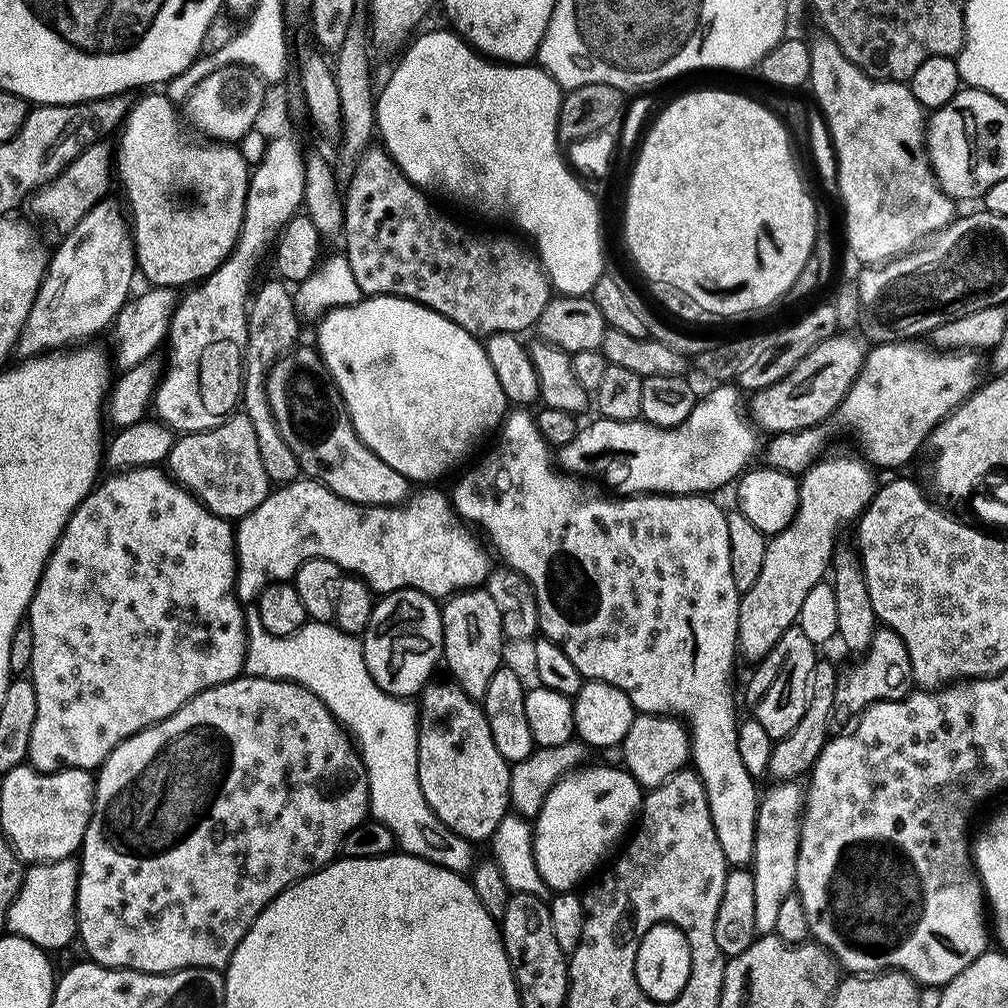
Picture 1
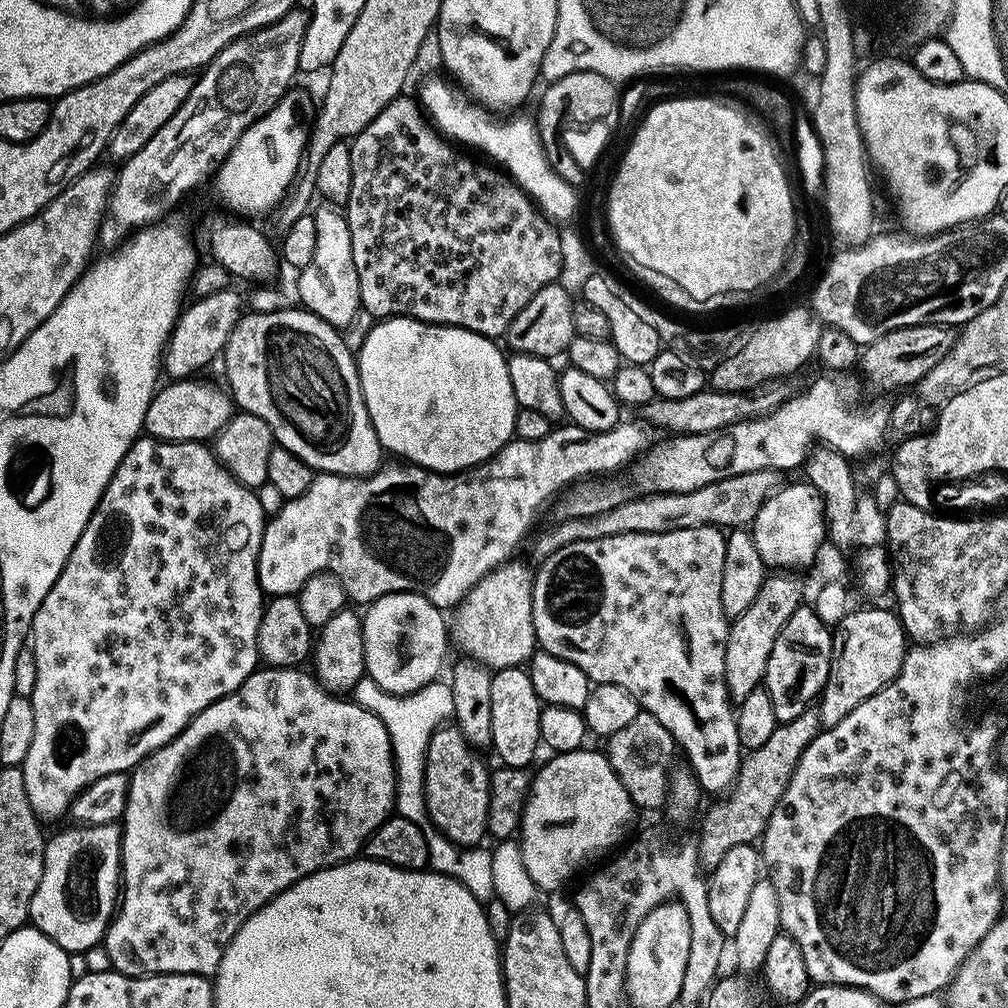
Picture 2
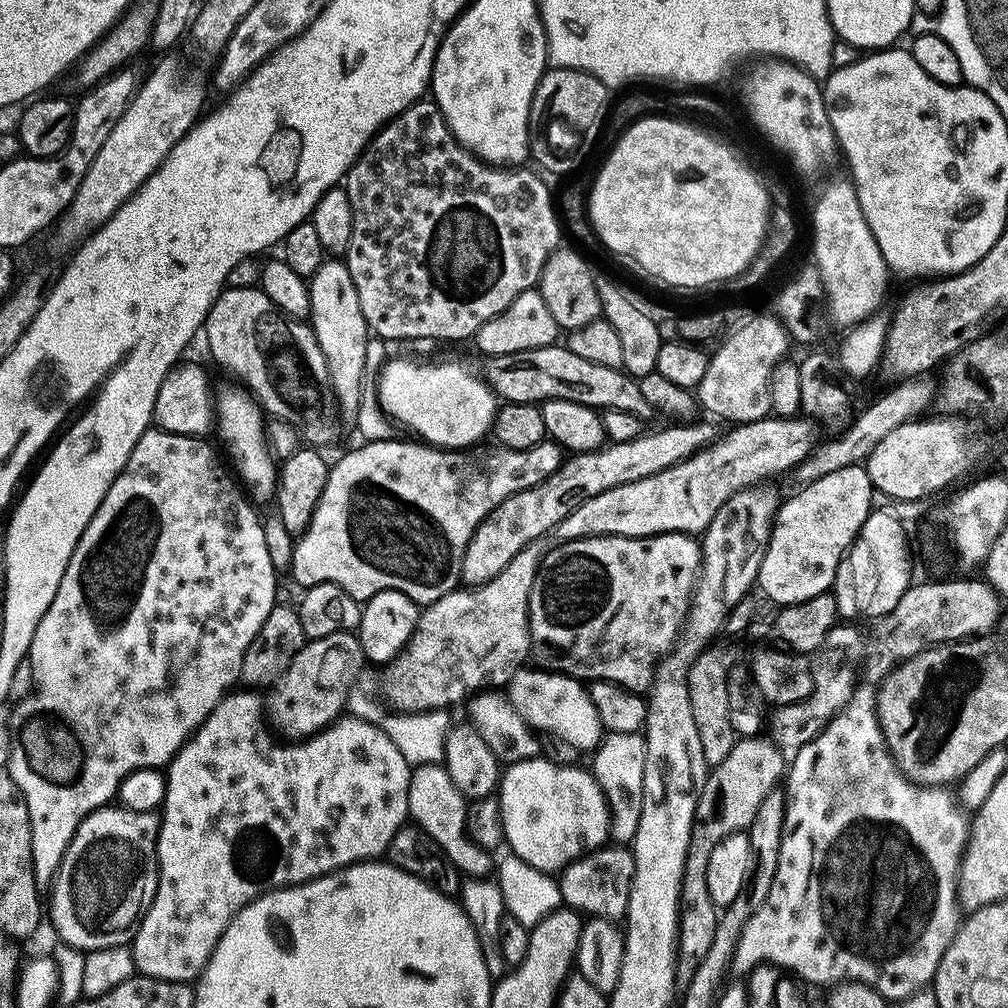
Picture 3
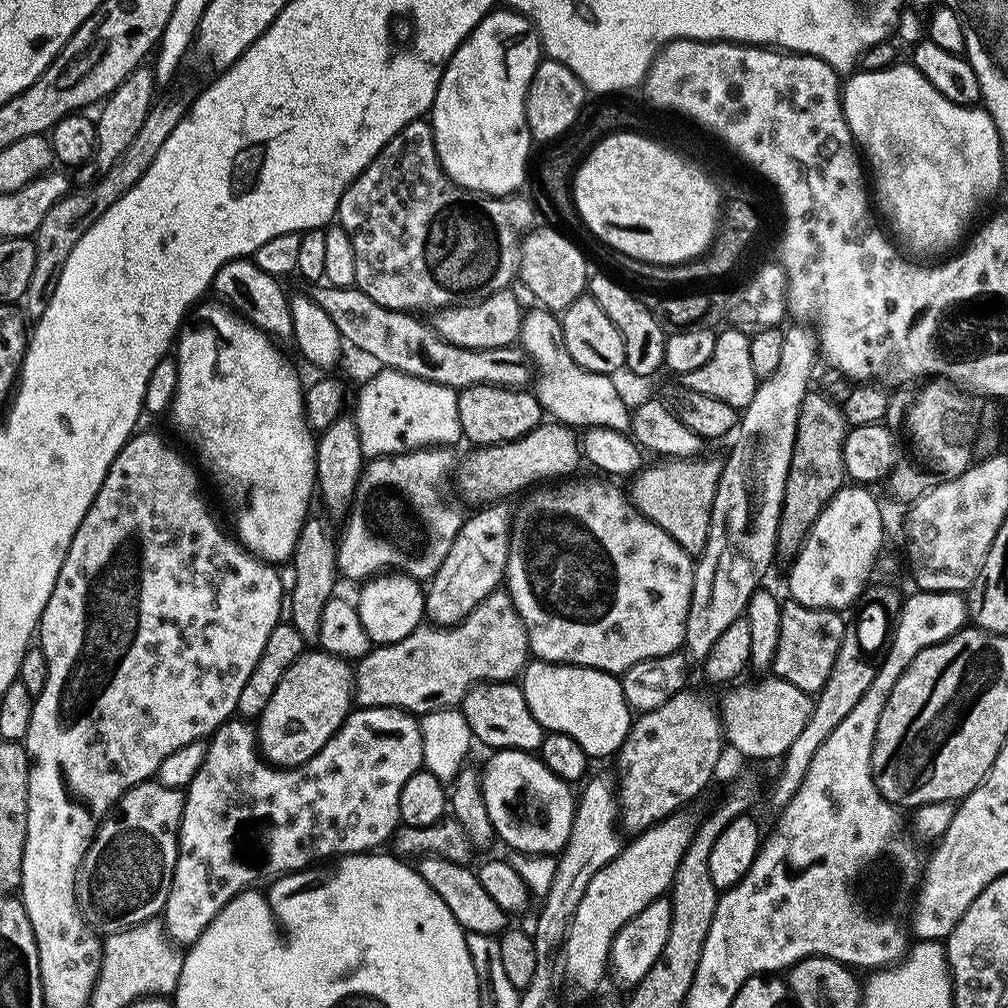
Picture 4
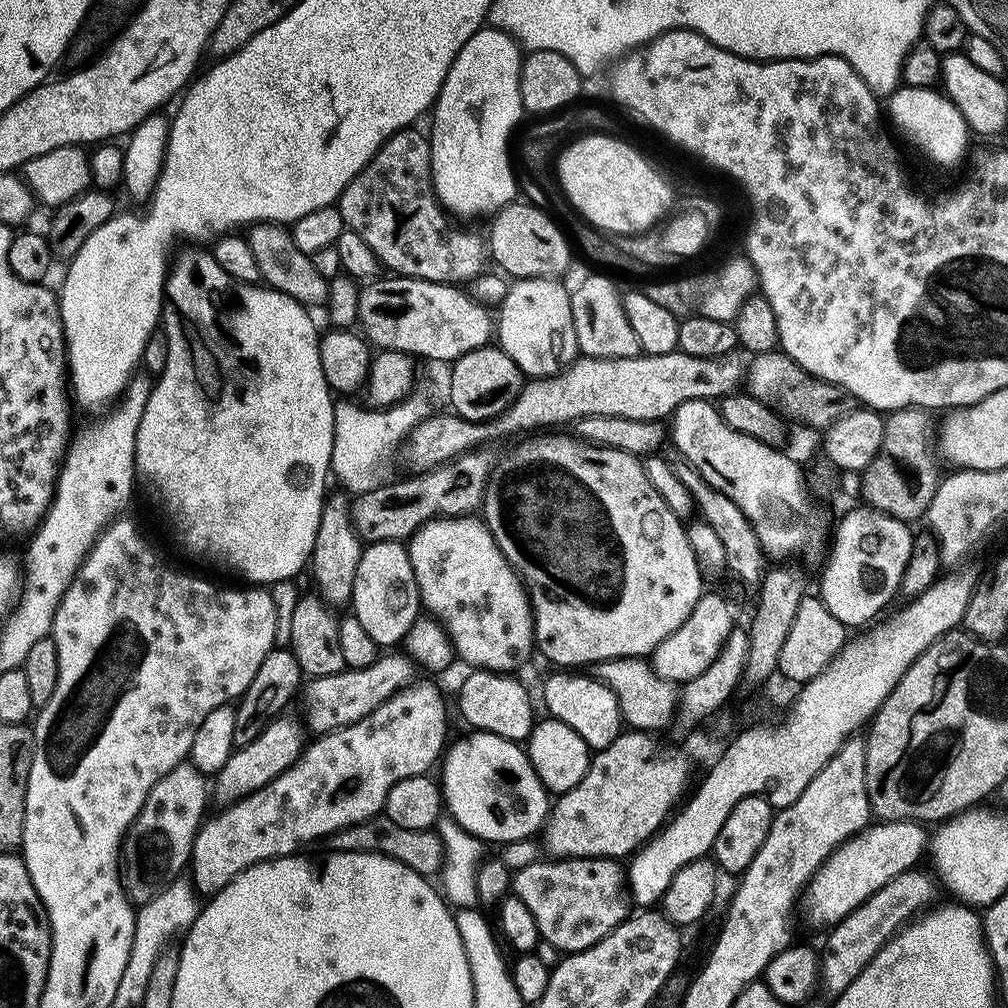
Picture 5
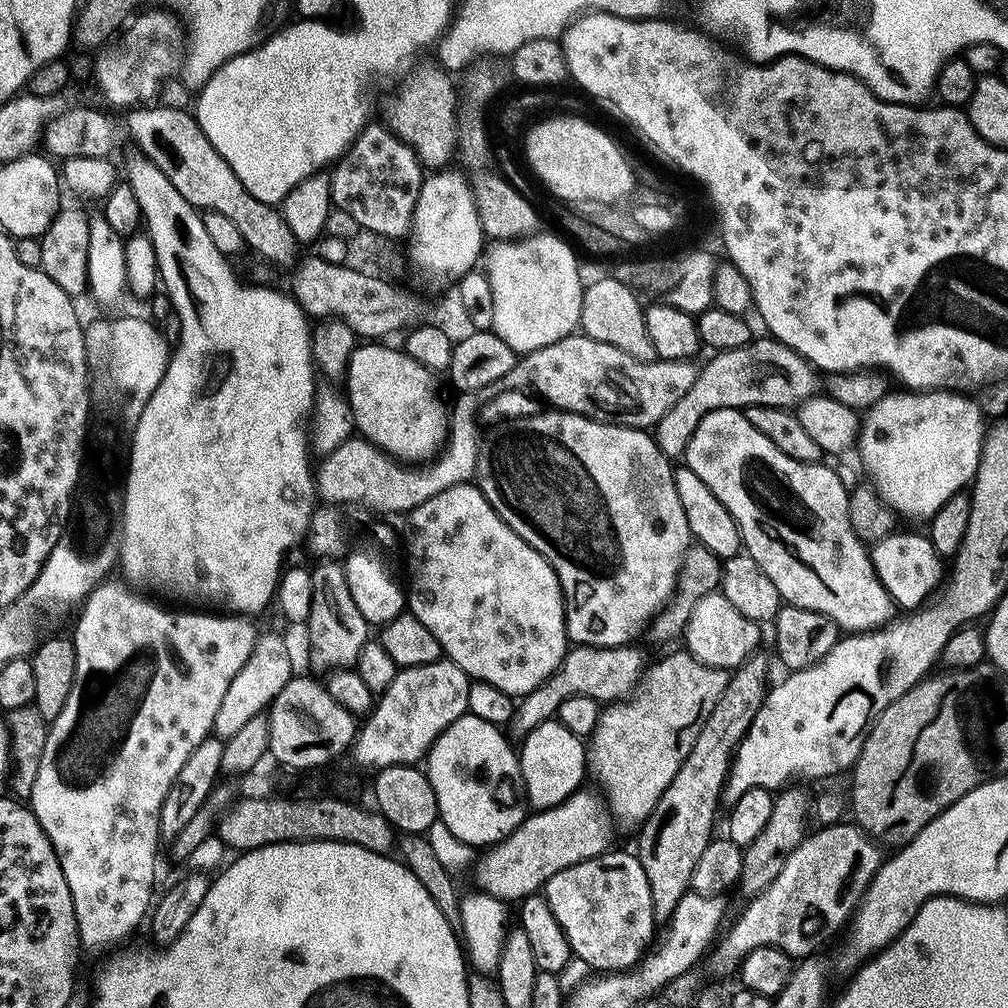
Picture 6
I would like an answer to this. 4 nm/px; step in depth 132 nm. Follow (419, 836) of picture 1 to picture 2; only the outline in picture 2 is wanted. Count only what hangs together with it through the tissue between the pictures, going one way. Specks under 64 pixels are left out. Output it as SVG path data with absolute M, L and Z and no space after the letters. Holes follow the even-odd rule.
M435 680L406 696L392 693L377 693L376 713L390 734L392 753L396 762L396 802L399 815L410 818L410 822L423 826L428 843L428 864L431 871L454 878L482 902L495 897L494 866L491 851L484 846L460 848L450 842L429 822L428 809L424 807L424 768L429 740L438 728L443 727L453 717L453 692L451 685L443 680Z

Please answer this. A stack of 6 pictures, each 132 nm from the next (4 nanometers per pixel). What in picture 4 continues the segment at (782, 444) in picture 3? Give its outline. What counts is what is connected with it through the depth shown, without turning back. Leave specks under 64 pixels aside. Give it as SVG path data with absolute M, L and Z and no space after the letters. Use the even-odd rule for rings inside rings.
M702 457L672 458L658 462L660 464L656 466L645 467L633 477L631 481L631 484L633 483L632 492L630 488L630 499L637 511L666 530L691 556L698 556L705 548L706 540L709 537L710 514L713 512L714 494L723 468L723 463L719 459L716 461L712 458Z

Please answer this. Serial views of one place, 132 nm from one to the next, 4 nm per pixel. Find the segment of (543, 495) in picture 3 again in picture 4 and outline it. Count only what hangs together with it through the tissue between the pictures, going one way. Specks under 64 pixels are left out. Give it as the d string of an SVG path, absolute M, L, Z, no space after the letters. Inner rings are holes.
M492 502L477 507L473 511L476 513L469 515L458 530L454 546L450 546L450 554L446 554L446 562L438 566L426 584L424 610L431 623L437 626L461 624L491 592L505 583L514 523L514 512L506 505Z

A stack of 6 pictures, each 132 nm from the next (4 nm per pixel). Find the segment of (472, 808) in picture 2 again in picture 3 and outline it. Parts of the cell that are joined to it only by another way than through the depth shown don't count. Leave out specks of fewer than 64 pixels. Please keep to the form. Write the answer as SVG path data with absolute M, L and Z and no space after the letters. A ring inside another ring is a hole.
M417 763L412 768L410 790L408 791L408 814L411 823L427 834L439 846L453 864L457 872L468 878L484 878L493 871L493 853L486 848L478 848L468 836L469 801L454 786L453 779L443 763Z

